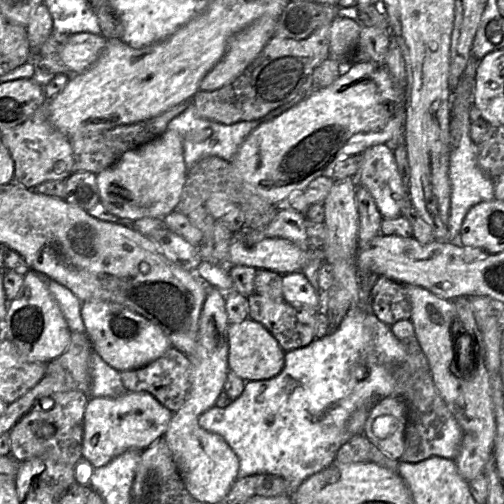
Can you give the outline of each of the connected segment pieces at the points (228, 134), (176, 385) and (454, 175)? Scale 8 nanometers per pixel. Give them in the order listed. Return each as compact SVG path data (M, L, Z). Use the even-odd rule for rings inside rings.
M192 102L185 111L169 122L167 129L176 130L183 137L184 162L188 171L199 160L209 156L232 161L242 143L259 125L259 119L226 125L202 118Z
M170 347L161 357L142 367L120 372L120 377L127 391L145 391L152 394L163 406L173 413L185 403L190 391L192 366L186 355Z
M462 133L454 147L450 158L449 181L451 186L451 201L448 220L448 242L461 245L461 226L468 211L476 204L494 198L494 182L482 172L478 165L478 145L472 141L470 133Z

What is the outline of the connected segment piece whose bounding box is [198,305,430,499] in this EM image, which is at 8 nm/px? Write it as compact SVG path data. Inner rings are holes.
M364 305L351 308L343 318L338 329L326 337L315 339L308 345L294 350L285 351L285 362L283 369L276 376L263 380L246 381L243 393L225 408L214 406L206 410L198 419L199 425L209 431L222 436L233 449L239 459L238 479L254 474L274 474L283 477L290 485L292 497L301 485L311 475L325 469L334 462L335 455L339 448L351 439L347 431L347 421L350 416L360 407L371 409L379 400L386 397L406 397L413 385L424 376L429 376L430 370L426 356L423 352L412 353L392 334L390 327L381 322L374 314L365 309ZM357 364L365 364L367 368L366 376L363 379L356 379L352 376L352 368Z

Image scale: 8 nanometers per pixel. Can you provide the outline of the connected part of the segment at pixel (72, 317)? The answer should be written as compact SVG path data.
M45 277L48 288L58 303L71 332L85 333L86 328L81 315L81 300L67 287Z

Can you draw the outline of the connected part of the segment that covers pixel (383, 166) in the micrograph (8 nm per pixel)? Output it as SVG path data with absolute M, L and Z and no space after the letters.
M378 144L361 154L363 164L354 177L355 185L360 184L369 191L383 218L391 219L401 215L401 209L410 198L391 147Z

